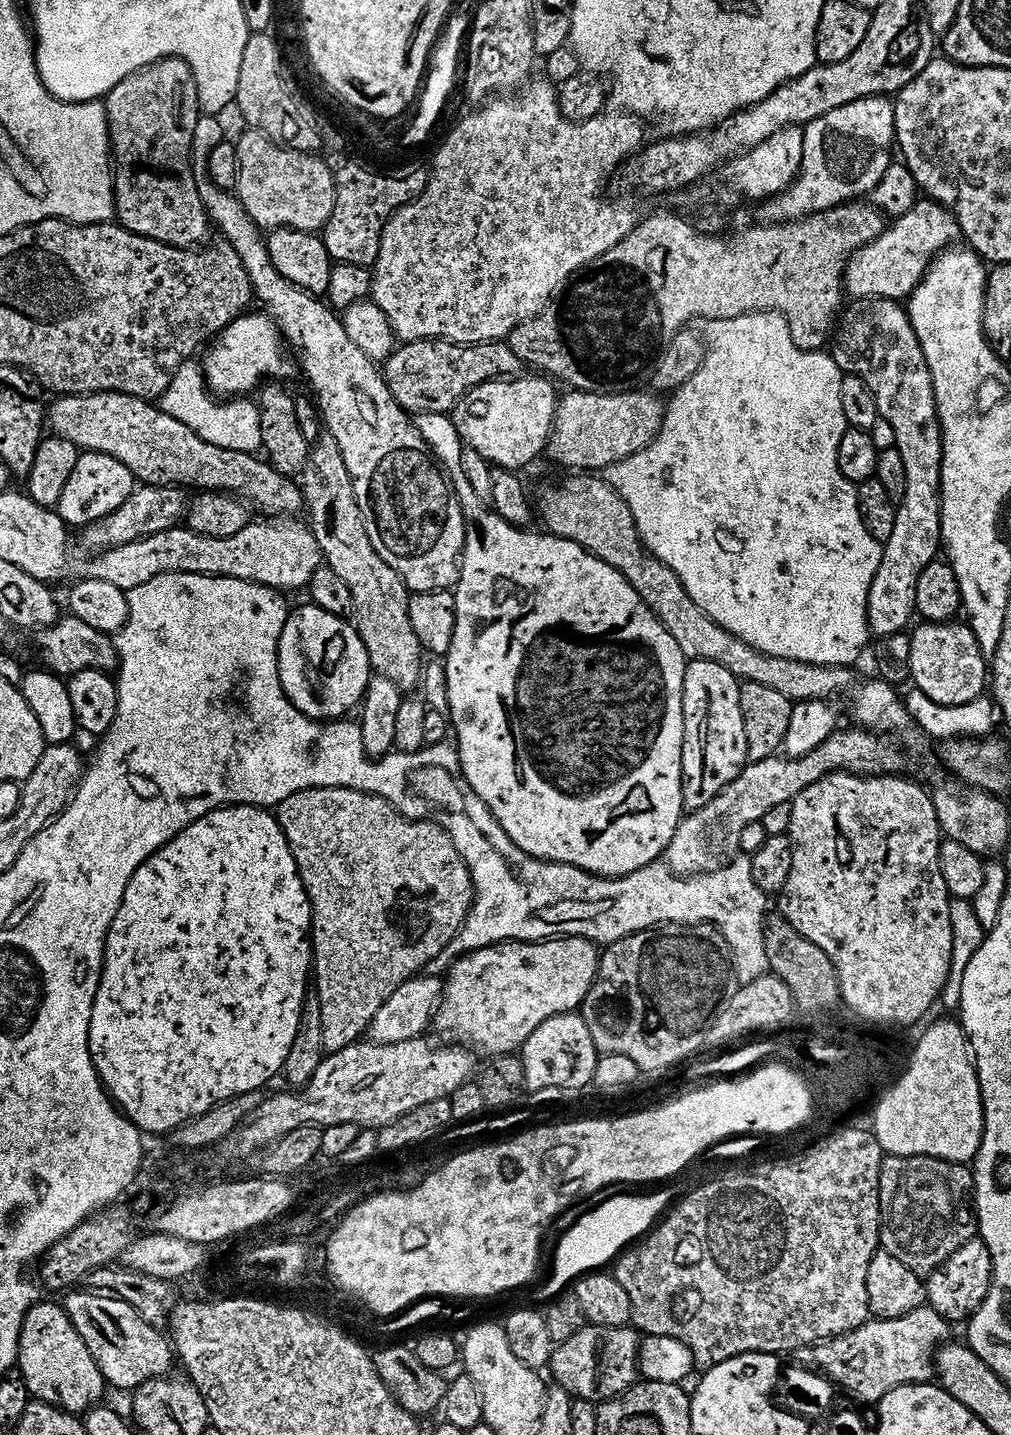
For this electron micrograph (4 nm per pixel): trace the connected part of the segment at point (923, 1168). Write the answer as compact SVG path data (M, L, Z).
M888 1156L880 1175L880 1214L883 1227L892 1235L891 1243L921 1273L930 1274L942 1266L966 1242L977 1239L976 1186L973 1169L967 1164L955 1164L933 1156Z

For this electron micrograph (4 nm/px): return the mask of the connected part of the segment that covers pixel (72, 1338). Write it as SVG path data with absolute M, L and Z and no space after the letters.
M60 1302L33 1305L21 1330L18 1372L37 1401L47 1401L68 1413L84 1414L99 1401L96 1399L106 1389L106 1381L92 1357L89 1341L84 1341L68 1315L69 1309Z

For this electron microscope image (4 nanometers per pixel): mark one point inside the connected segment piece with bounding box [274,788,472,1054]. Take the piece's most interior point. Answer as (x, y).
(386, 897)

